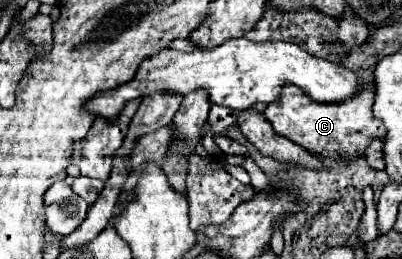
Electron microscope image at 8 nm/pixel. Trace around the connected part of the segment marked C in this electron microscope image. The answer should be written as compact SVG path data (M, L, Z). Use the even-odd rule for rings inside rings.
M286 83L282 85L280 97L272 105L266 105L262 115L270 121L272 129L278 135L302 145L304 149L318 153L322 157L348 159L362 155L370 139L374 137L382 139L386 135L384 125L372 115L372 103L374 103L374 89L360 89L356 97L340 105L320 105L308 99L308 95L304 95L302 89Z

